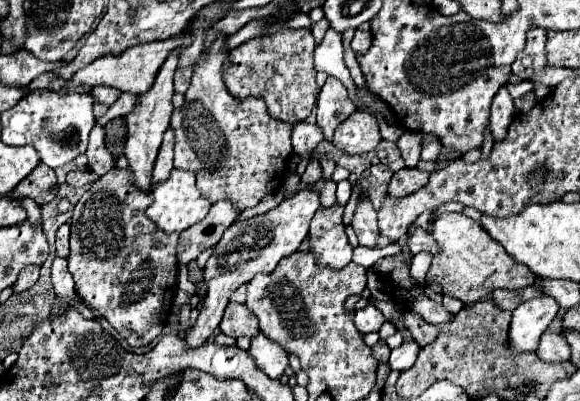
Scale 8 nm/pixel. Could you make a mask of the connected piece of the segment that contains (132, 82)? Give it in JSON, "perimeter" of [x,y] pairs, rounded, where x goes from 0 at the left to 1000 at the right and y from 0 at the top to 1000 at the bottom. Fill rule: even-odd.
{"perimeter":[[[321,70],[310,85],[300,85],[290,100],[276,100],[276,105],[252,105],[252,110],[238,110],[228,115],[224,125],[217,125],[207,140],[179,140],[169,145],[166,155],[152,160],[148,170],[134,175],[124,200],[117,200],[121,219],[131,219],[134,209],[152,209],[152,214],[169,214],[169,209],[183,209],[193,219],[203,219],[210,229],[228,229],[228,234],[245,234],[252,224],[259,224],[259,214],[266,209],[266,195],[272,185],[272,175],[279,170],[279,155],[286,155],[286,135],[293,135],[293,125],[307,125],[314,130],[321,115],[331,110],[331,75],[334,70]]]}

